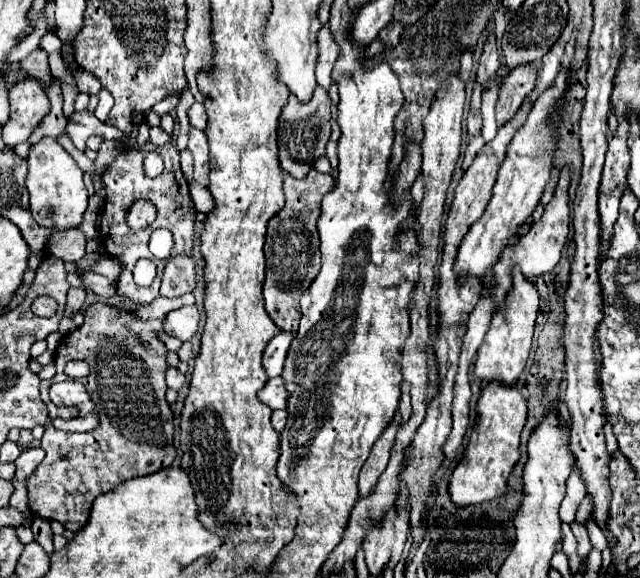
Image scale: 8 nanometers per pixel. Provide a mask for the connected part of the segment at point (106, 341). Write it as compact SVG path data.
M93 302L85 310L83 326L75 328L65 336L65 340L61 340L53 360L57 374L49 382L67 380L63 366L69 360L85 360L91 366L91 372L85 378L85 388L99 410L99 428L85 434L69 434L55 428L45 428L45 434L41 438L41 448L47 452L45 460L35 468L33 476L29 476L27 480L29 508L37 516L45 520L57 520L67 530L79 532L87 524L93 500L99 494L115 490L119 484L123 484L129 478L147 476L163 468L169 468L173 464L177 456L173 446L173 412L165 402L165 390L167 390L165 372L169 364L167 364L167 348L157 336L157 332L163 330L163 320L165 318L141 320L135 318L125 308Z

